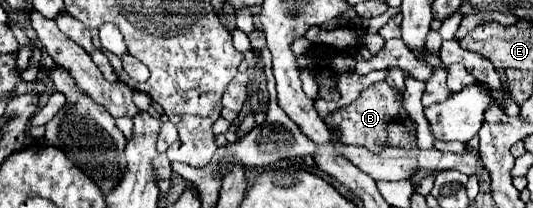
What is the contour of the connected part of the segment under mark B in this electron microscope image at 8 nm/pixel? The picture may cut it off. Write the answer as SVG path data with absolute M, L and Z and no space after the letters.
M377 81L371 87L363 89L361 95L347 107L331 111L323 121L329 129L339 129L341 135L335 139L343 145L367 147L367 149L383 149L383 147L403 147L417 149L417 137L407 131L403 121L407 119L407 111L403 107L403 91L395 95L393 87L385 81Z

